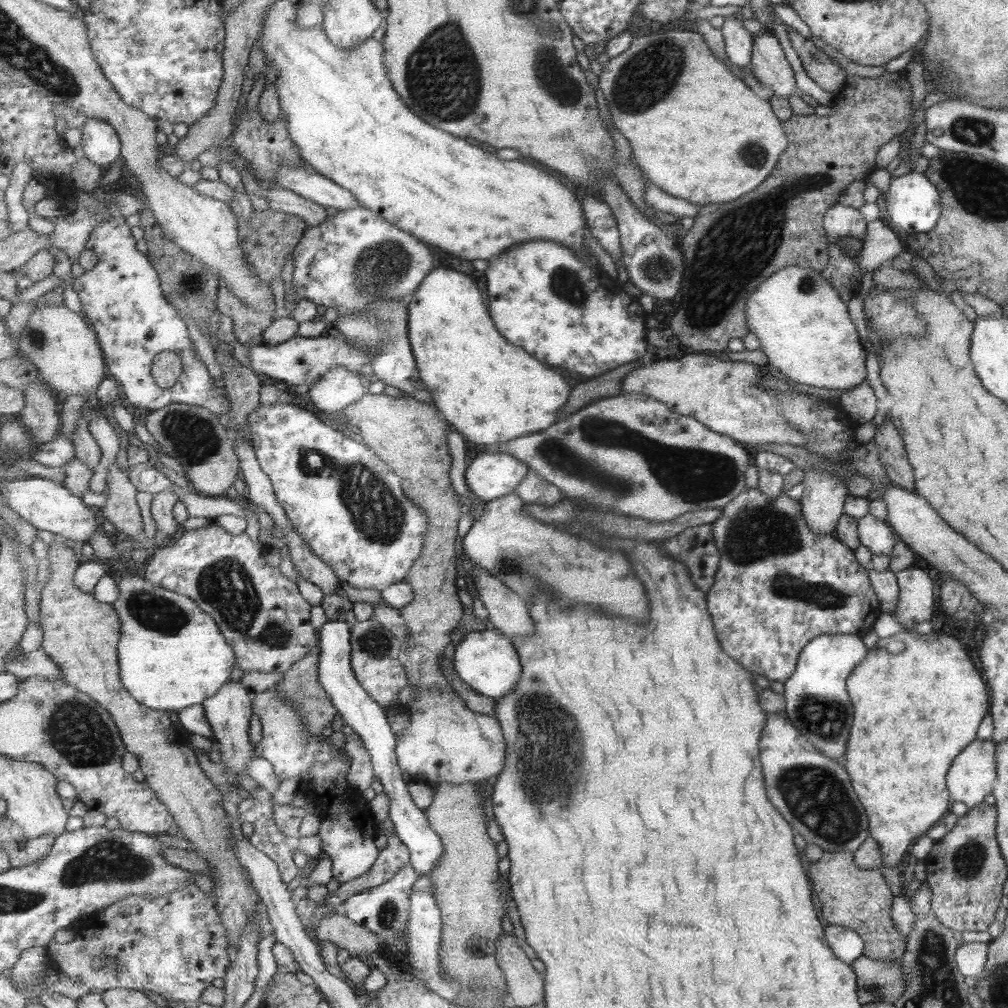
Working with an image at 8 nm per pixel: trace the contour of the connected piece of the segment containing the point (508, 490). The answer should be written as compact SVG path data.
M505 452L480 453L467 467L469 489L485 503L515 493L530 468Z

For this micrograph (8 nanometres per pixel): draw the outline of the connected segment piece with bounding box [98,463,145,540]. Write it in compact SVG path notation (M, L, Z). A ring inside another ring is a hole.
M117 463L112 464L108 477L109 500L98 511L100 520L107 519L115 525L116 531L125 533L129 539L140 539L145 530L141 510L137 506L138 488L128 474Z

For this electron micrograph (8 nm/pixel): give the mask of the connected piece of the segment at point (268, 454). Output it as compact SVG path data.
M280 403L274 405L260 405L260 407L250 416L249 421L253 436L252 442L258 461L262 469L272 478L274 489L281 506L285 508L289 520L294 529L303 537L303 540L311 547L311 550L333 567L340 580L352 584L359 590L380 590L383 591L388 586L397 584L406 580L413 566L416 565L418 558L424 553L424 535L430 530L430 518L428 514L417 504L413 504L407 494L403 492L403 480L389 465L385 462L367 443L361 439L353 440L339 432L335 426L327 425L327 422L321 421L317 415L313 414L311 407L299 408L292 403Z

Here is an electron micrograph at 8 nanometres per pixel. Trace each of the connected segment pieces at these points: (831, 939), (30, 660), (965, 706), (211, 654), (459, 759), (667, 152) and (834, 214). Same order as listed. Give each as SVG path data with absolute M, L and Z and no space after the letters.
M826 924L825 940L835 958L849 966L862 955L864 949L862 938L854 930L844 926Z
M43 648L35 652L23 653L12 660L9 658L7 672L16 674L21 680L39 676L39 678L55 682L64 676L62 668Z
M911 630L879 639L869 649L868 657L848 676L847 692L853 698L855 712L853 730L849 730L849 742L845 744L845 770L849 770L853 790L857 790L857 798L865 808L868 834L877 843L882 866L895 868L911 840L923 836L949 806L943 776L948 774L953 758L963 746L976 740L979 724L987 712L985 685L954 637L937 636L934 632L917 634Z
M132 569L130 573L119 573L121 580L119 580L119 598L112 604L119 615L121 621L121 640L118 644L118 653L120 654L120 675L124 685L127 687L127 691L133 695L133 698L140 704L147 706L148 708L161 711L161 712L179 712L185 709L195 706L197 704L204 704L209 698L213 698L213 695L217 694L229 678L231 678L231 668L237 666L236 654L232 645L225 638L220 626L216 619L212 617L208 612L205 612L192 598L188 596L173 592L164 586L156 585L145 577L140 578Z
M429 687L419 700L415 702L415 708L409 709L407 717L411 724L405 725L405 730L397 741L397 761L403 772L411 776L415 783L427 783L437 785L439 782L453 782L465 784L466 782L485 782L493 776L500 775L507 766L508 743L503 733L503 727L496 717L471 710L460 695L449 690Z
M669 30L669 32L637 38L627 52L603 62L602 74L599 79L599 87L604 94L604 98L608 101L609 110L613 115L614 126L629 138L629 142L633 142L632 148L635 156L637 156L637 162L647 172L647 176L671 196L684 198L699 206L723 204L723 202L735 200L741 194L748 193L750 190L755 189L757 185L760 185L775 168L780 154L788 148L787 140L785 140L786 134L784 130L781 130L779 120L773 116L773 112L769 108L769 100L757 97L737 75L733 74L729 70L729 66L720 58L717 58L712 47L708 46L708 41L699 32Z
M833 205L825 212L823 228L830 244L839 237L852 237L860 242L865 238L865 220L849 206Z

